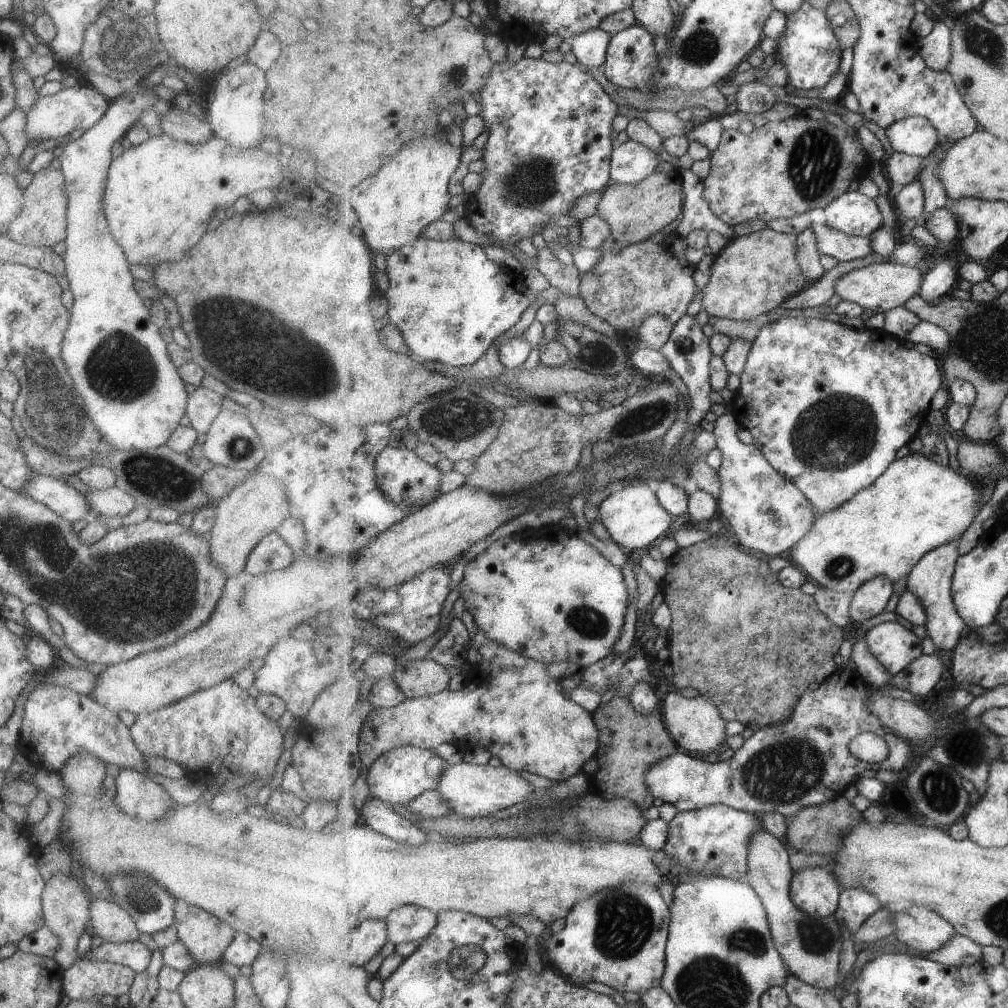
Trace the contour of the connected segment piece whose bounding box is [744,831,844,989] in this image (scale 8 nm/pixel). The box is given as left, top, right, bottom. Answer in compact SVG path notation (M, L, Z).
M762 832L752 847L750 870L744 879L752 884L765 902L777 948L790 970L803 981L821 989L840 984L840 960L844 952L844 928L838 917L817 917L800 908L792 896L794 870L785 842L770 832Z

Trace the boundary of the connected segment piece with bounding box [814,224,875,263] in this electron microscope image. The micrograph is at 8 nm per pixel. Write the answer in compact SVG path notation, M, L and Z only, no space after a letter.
M814 224L824 255L831 255L841 262L852 262L874 254L871 236L856 237L830 230L828 224Z

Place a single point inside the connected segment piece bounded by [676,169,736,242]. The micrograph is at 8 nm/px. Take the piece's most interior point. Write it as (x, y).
(698, 214)

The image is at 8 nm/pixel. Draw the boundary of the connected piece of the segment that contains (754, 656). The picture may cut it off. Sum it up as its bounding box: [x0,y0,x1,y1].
[661,536,846,728]

